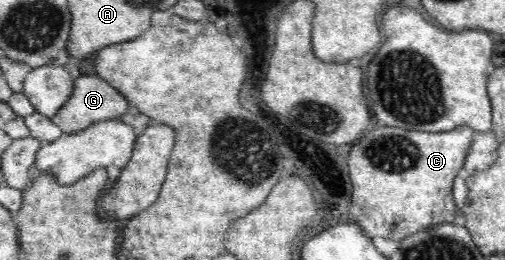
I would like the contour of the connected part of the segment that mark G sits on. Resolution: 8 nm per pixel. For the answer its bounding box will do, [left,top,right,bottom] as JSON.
[52,75,132,134]

